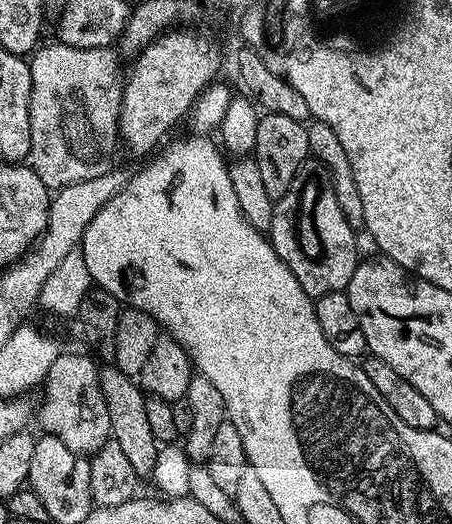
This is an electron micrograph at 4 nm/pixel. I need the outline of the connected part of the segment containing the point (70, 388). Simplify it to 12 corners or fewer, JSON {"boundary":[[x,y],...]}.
{"boundary":[[61,353],[37,423],[73,453],[112,438],[100,368]]}

